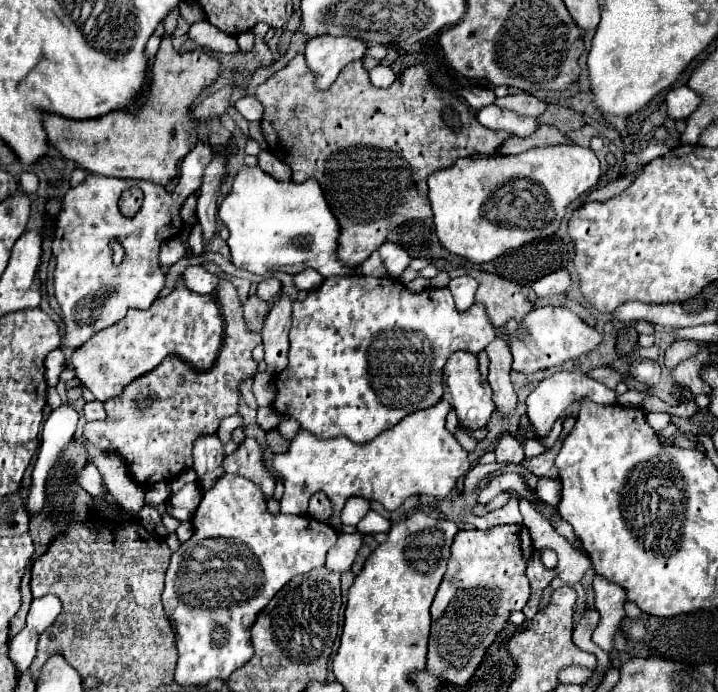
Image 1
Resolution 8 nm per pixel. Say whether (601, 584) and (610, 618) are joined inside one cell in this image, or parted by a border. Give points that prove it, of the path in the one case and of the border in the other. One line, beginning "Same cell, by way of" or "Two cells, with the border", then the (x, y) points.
Same cell, by way of (601, 603)

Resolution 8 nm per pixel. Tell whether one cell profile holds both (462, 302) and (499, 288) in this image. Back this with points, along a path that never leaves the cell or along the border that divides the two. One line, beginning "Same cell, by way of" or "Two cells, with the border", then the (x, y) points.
Two cells, with the border (451, 279), (462, 275), (469, 275), (475, 278), (478, 284), (478, 288), (474, 297), (475, 303)

